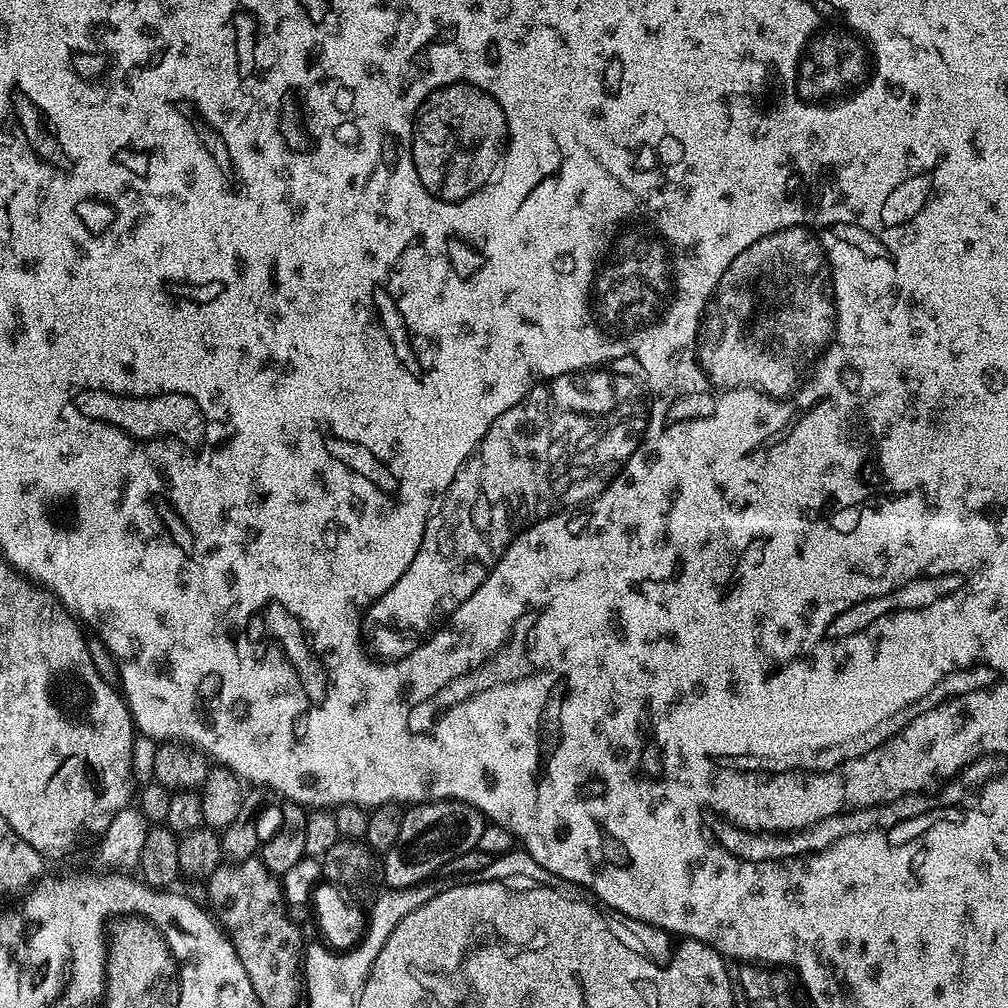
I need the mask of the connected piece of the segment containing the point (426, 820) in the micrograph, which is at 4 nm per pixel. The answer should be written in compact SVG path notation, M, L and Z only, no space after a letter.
M429 800L413 804L404 812L402 830L398 830L398 842L383 853L384 884L389 888L408 888L439 873L450 858L466 854L476 847L478 838L486 826L484 815L477 808L463 804L461 800Z

